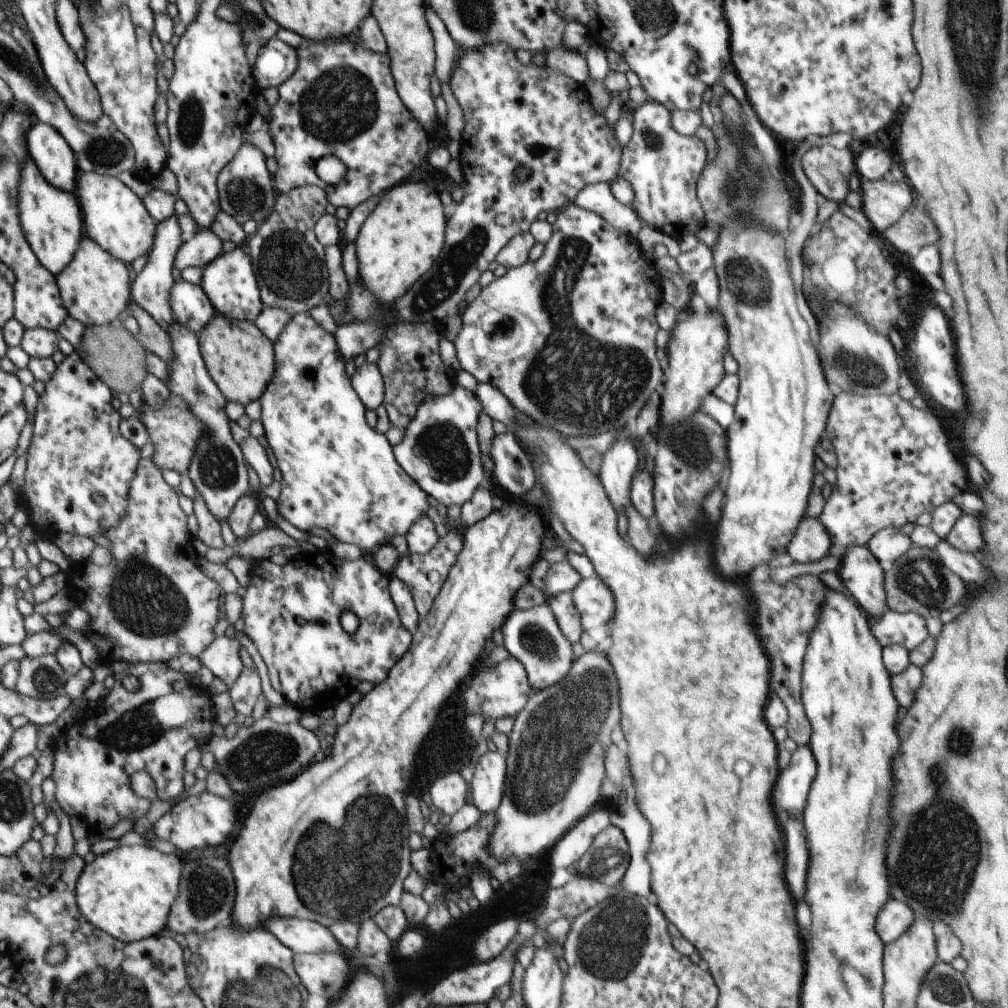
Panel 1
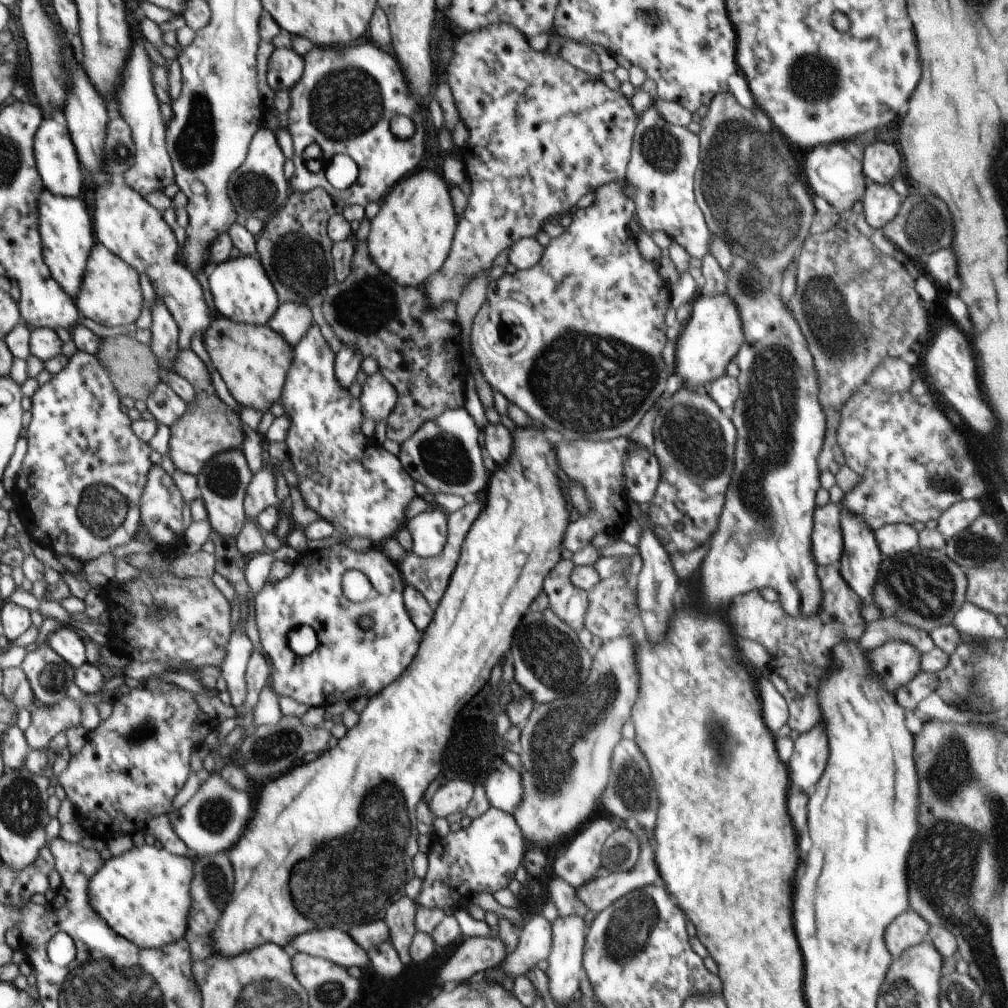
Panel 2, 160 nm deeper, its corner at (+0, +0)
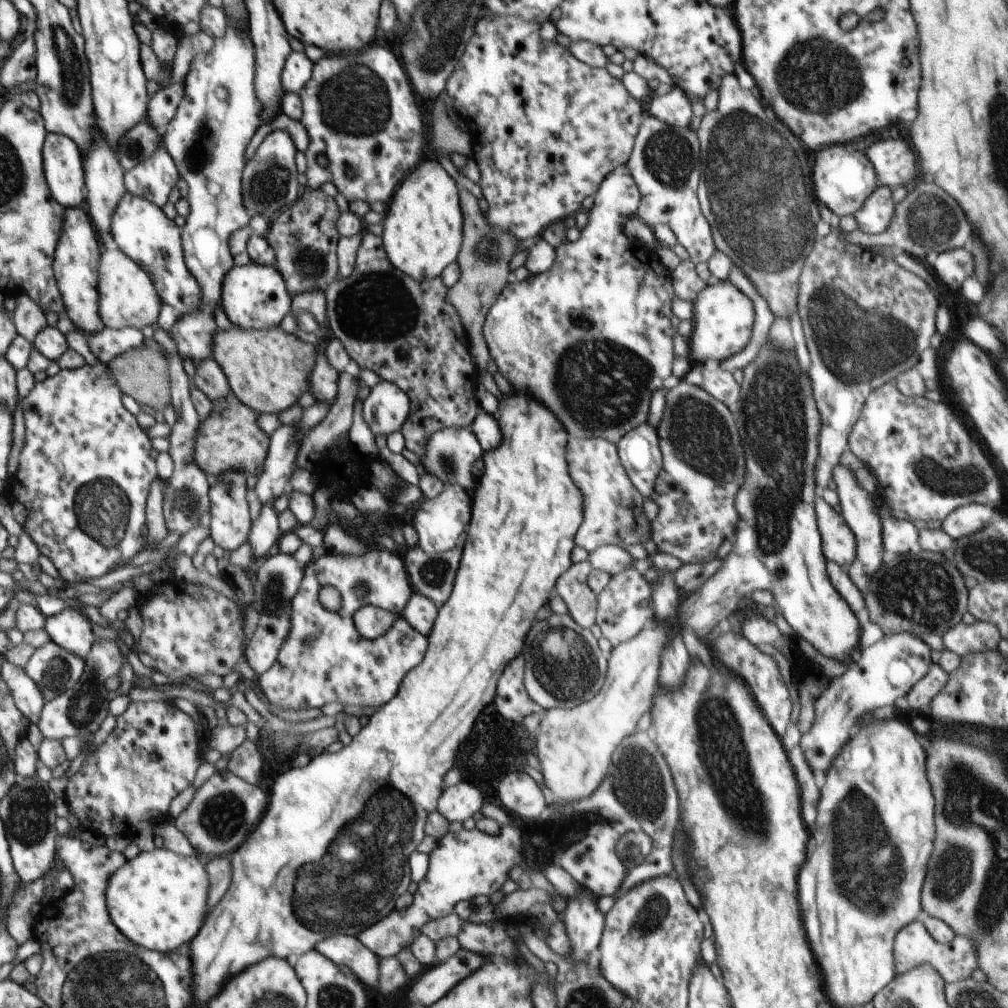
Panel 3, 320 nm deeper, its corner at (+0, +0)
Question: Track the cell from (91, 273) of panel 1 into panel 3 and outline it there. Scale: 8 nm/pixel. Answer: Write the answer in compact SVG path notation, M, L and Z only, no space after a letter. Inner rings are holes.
M106 248L98 264L98 274L98 314L101 314L102 322L107 328L133 327L141 330L144 326L157 323L162 300L147 272L124 252Z

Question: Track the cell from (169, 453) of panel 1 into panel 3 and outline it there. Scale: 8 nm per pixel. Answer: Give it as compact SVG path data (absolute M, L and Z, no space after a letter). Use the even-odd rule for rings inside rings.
M228 394L212 400L212 412L200 422L200 432L194 444L194 462L206 474L216 474L236 470L246 476L260 476L264 470L264 460L268 455L270 437L258 426L258 413L252 411L234 396Z

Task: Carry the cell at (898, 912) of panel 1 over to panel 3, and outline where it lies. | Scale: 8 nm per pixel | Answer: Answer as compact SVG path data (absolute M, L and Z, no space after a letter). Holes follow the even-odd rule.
M920 919L913 921L898 932L893 947L893 960L895 961L895 975L904 975L921 965L929 965L942 976L945 984L971 979L974 970L979 968L977 946L972 939L956 935L951 942L945 944L935 942Z

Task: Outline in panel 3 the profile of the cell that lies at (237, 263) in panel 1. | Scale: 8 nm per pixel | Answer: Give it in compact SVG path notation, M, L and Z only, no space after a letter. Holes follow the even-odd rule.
M253 261L246 265L232 266L232 270L224 274L220 300L228 319L233 325L244 330L279 327L284 316L290 312L292 303L292 297L288 296L288 290L278 270L272 265L257 264Z

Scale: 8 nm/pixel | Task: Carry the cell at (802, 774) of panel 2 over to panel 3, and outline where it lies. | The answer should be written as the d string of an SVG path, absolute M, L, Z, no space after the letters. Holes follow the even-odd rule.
M912 633L884 635L884 638L868 648L862 648L856 664L842 676L832 678L830 686L816 700L816 721L810 732L802 736L802 748L812 770L826 770L836 758L838 750L854 732L854 726L874 710L893 706L898 698L906 697L910 688L926 676L933 665L932 649Z

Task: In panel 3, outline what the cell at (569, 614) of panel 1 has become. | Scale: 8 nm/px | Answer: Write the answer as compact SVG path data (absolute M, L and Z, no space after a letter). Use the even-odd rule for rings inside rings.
M588 561L572 564L562 576L558 576L554 586L556 594L568 606L568 615L578 626L588 630L595 625L597 610L597 595L586 582L590 570L593 569Z

